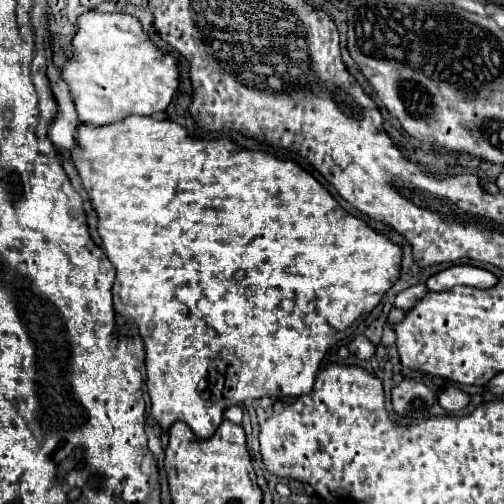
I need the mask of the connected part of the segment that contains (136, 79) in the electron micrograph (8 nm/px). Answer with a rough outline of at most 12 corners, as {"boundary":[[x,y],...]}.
{"boundary":[[86,11],[60,69],[78,119],[162,113],[178,65],[132,15]]}

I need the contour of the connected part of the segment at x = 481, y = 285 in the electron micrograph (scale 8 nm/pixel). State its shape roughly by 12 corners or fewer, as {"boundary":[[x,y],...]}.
{"boundary":[[452,265],[426,281],[428,291],[456,285],[490,289],[498,277],[482,267]]}

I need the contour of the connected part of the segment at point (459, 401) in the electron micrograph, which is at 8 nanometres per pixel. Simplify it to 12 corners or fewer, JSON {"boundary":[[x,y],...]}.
{"boundary":[[444,387],[438,403],[446,411],[460,411],[470,397],[456,387]]}

